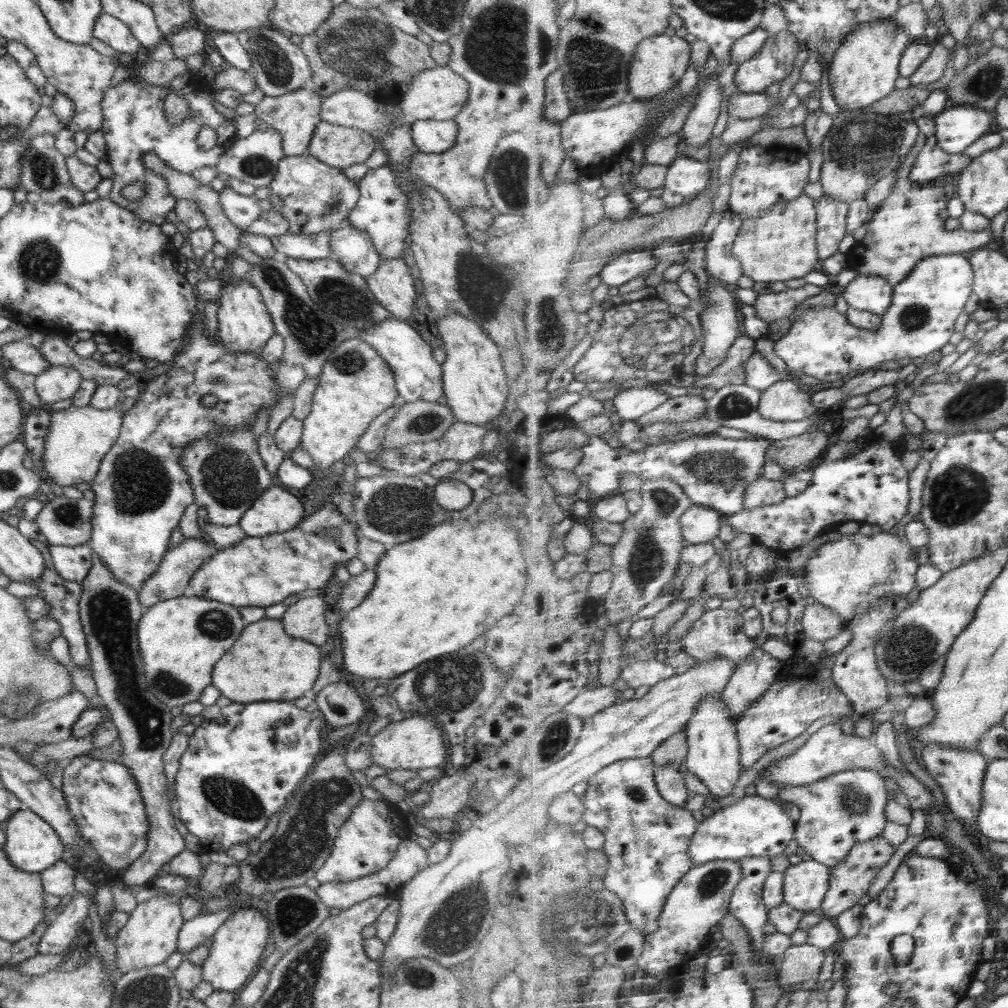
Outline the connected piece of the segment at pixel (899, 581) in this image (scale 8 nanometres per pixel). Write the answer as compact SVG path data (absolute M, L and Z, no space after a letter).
M884 530L876 536L856 534L843 536L841 540L834 542L824 543L816 551L816 556L811 558L804 567L802 577L806 578L807 588L811 592L811 596L820 603L838 611L845 618L843 630L850 629L853 632L852 641L837 655L832 672L833 680L853 700L857 716L871 714L882 708L891 698L889 691L893 682L886 678L880 669L876 638L894 614L897 613L900 616L912 605L908 598L910 598L910 592L916 590L917 574L922 566L918 562L917 556L917 548L914 547L914 544L908 543L905 538L894 536L894 534Z

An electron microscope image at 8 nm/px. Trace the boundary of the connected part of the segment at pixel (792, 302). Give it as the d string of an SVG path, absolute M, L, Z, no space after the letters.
M791 289L784 292L762 292L759 293L754 307L758 317L770 323L777 319L792 316L795 306L800 304L800 289Z

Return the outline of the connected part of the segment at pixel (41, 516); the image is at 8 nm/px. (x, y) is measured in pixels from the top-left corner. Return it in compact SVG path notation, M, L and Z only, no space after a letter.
M51 496L35 518L49 545L87 545L92 535L93 500Z

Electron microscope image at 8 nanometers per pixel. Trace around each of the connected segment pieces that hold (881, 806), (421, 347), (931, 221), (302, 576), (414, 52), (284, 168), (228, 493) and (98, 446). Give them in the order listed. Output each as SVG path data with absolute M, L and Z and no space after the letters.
M873 768L848 769L834 773L815 783L807 785L788 785L781 790L782 800L793 803L801 809L801 817L797 822L797 834L795 840L814 859L835 867L841 865L842 861L848 860L854 848L861 842L882 837L884 828L888 824L887 806L890 802L888 796L888 784L886 777L879 770Z
M392 316L370 328L361 329L361 332L360 337L377 350L391 368L399 400L404 403L443 401L441 364L432 357L430 345L405 320Z
M920 133L918 144L910 150L910 154L903 160L902 166L897 168L897 183L893 193L884 204L873 213L868 222L865 237L849 252L850 264L858 275L872 274L889 279L895 287L917 268L917 264L925 258L940 254L960 254L982 249L988 242L992 242L994 232L988 230L971 231L960 226L953 231L946 228L950 220L949 200L943 183L914 182L912 172L918 162L920 153L930 142L927 135Z
M331 500L311 515L303 518L299 526L294 527L293 530L264 537L246 537L241 542L216 551L193 574L189 586L195 592L194 597L223 602L235 607L266 608L272 604L278 604L292 595L306 595L309 591L320 593L330 578L335 575L339 564L346 565L349 560L357 557L358 528L356 523L346 521L346 517L340 513L337 505Z
M348 2L334 6L330 16L312 34L302 36L298 46L313 72L310 86L322 97L339 90L354 89L370 95L384 105L396 105L416 73L437 66L431 58L429 45L396 28L380 9L359 9Z
M312 155L285 156L278 163L276 174L269 184L272 194L271 210L287 218L292 234L318 234L336 230L347 224L350 211L360 198L359 188L341 169L328 166Z
M250 427L220 429L212 435L193 441L184 449L182 470L188 480L199 507L206 508L208 521L218 526L238 525L242 515L252 503L272 485L272 475L259 456L258 444Z
M122 398L118 405L110 409L96 409L92 406L66 408L50 411L50 430L46 434L42 463L46 475L60 486L87 487L98 473L102 458L118 440L122 428L124 412L132 408L133 400Z

